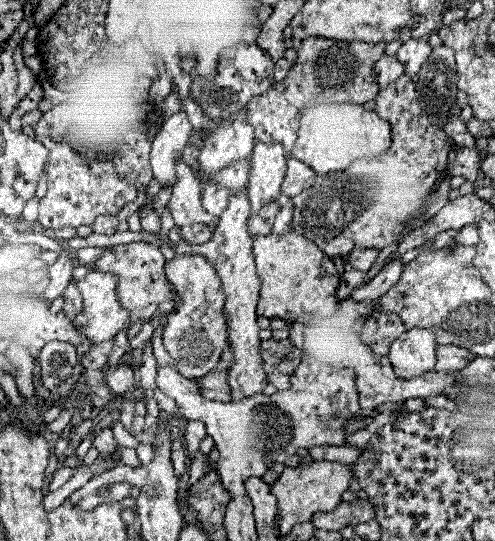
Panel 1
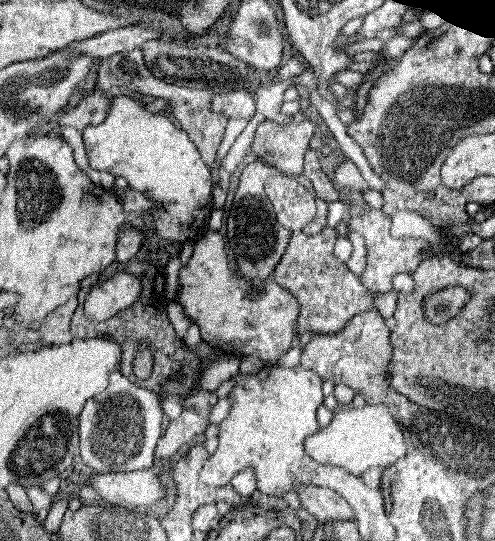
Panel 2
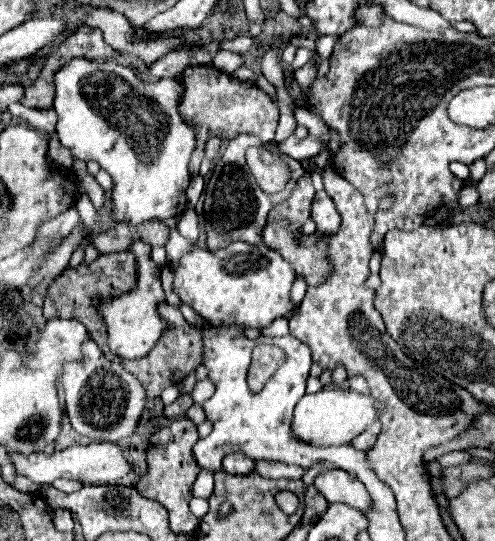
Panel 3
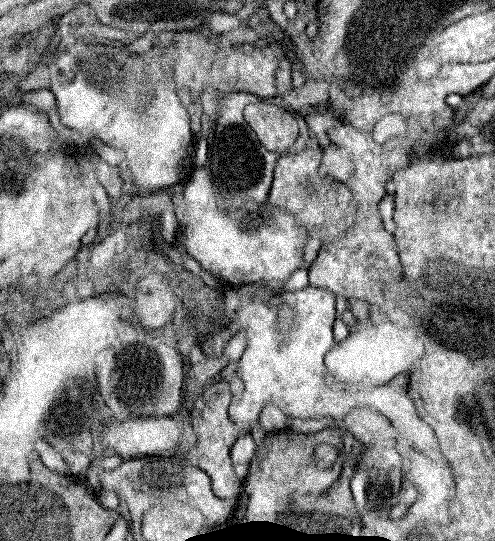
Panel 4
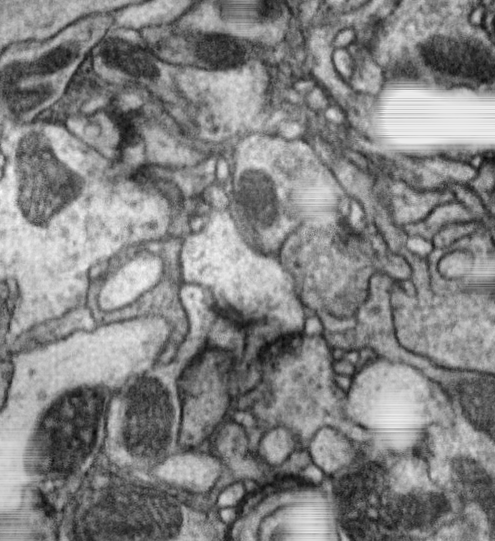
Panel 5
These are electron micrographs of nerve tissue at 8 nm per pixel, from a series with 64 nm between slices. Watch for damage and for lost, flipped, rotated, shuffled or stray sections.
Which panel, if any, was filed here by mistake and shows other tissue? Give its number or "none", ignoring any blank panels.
1

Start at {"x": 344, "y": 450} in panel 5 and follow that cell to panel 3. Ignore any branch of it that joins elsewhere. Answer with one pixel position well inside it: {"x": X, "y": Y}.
{"x": 338, "y": 486}

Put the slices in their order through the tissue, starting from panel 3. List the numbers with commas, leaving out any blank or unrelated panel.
3, 4, 2, 5

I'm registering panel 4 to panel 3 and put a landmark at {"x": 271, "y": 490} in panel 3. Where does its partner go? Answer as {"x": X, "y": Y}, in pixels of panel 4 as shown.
{"x": 311, "y": 443}

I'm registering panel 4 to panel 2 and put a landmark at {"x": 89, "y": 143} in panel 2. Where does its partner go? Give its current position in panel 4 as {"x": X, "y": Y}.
{"x": 63, "y": 102}

